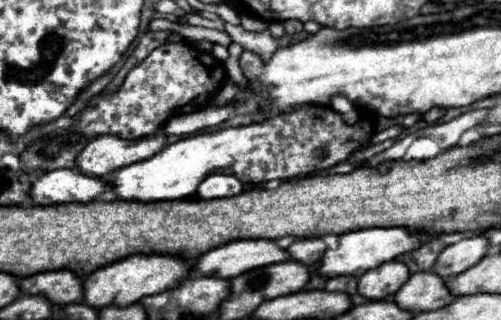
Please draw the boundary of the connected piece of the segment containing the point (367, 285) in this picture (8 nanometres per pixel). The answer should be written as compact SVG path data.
M391 260L359 276L357 292L369 300L385 300L393 296L409 278L409 270L403 262Z

